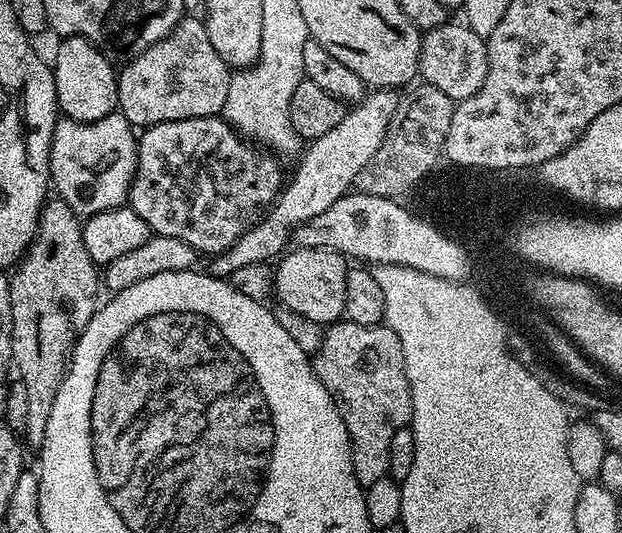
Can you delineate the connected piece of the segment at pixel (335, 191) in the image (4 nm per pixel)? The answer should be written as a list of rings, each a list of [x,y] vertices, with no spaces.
[[[369,91],[363,100],[353,103],[345,111],[342,122],[338,122],[330,134],[322,134],[322,138],[311,141],[299,157],[301,160],[296,173],[290,176],[278,199],[267,209],[268,217],[265,220],[257,219],[226,251],[211,257],[211,275],[228,278],[242,266],[263,264],[271,261],[271,256],[279,257],[289,247],[290,234],[299,224],[310,222],[310,218],[318,218],[322,210],[330,210],[338,198],[347,196],[362,166],[366,166],[366,162],[378,154],[378,146],[382,146],[382,138],[386,138],[386,130],[394,118],[397,103],[395,91]]]

